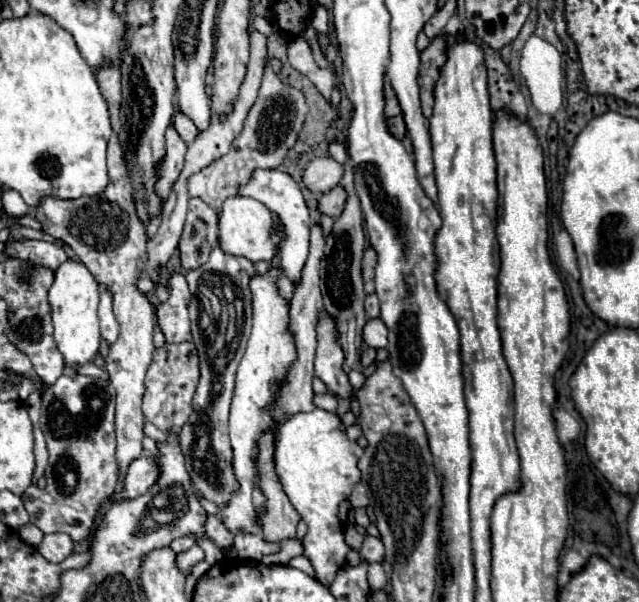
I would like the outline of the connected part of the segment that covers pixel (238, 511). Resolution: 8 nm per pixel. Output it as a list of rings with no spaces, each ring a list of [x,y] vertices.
[[[279,257],[273,259],[273,269],[267,275],[257,275],[251,279],[251,293],[253,293],[253,331],[247,343],[247,351],[239,363],[237,369],[237,383],[235,383],[235,395],[231,403],[231,415],[229,415],[229,437],[233,445],[233,471],[237,481],[241,483],[241,489],[233,493],[227,507],[221,509],[223,523],[231,533],[237,531],[259,531],[259,519],[253,511],[251,493],[253,485],[257,483],[257,463],[251,459],[253,445],[259,441],[263,431],[273,423],[271,421],[271,403],[275,403],[275,395],[269,389],[269,383],[277,379],[279,383],[285,381],[289,365],[295,361],[297,351],[293,343],[293,335],[289,333],[289,305],[279,295],[275,281],[279,279]]]

